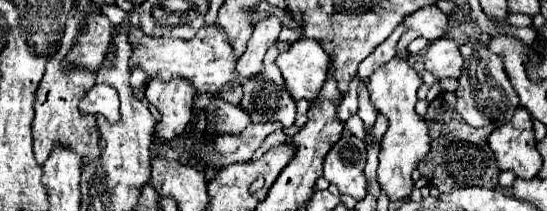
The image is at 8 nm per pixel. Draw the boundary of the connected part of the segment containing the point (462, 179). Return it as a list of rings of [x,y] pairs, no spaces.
[[[440,93],[428,105],[428,113],[424,121],[430,129],[430,153],[418,163],[418,171],[422,177],[428,179],[440,193],[450,193],[456,187],[486,187],[494,189],[498,185],[498,165],[494,153],[488,147],[488,135],[494,131],[494,125],[476,129],[464,123],[464,119],[454,111],[456,95],[454,93]]]

